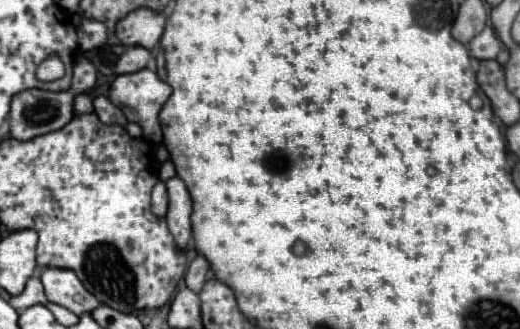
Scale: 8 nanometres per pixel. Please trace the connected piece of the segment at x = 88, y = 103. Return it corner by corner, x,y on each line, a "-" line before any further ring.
79,94
73,100
73,110
77,114
85,114
85,112
93,112
93,100
89,94

